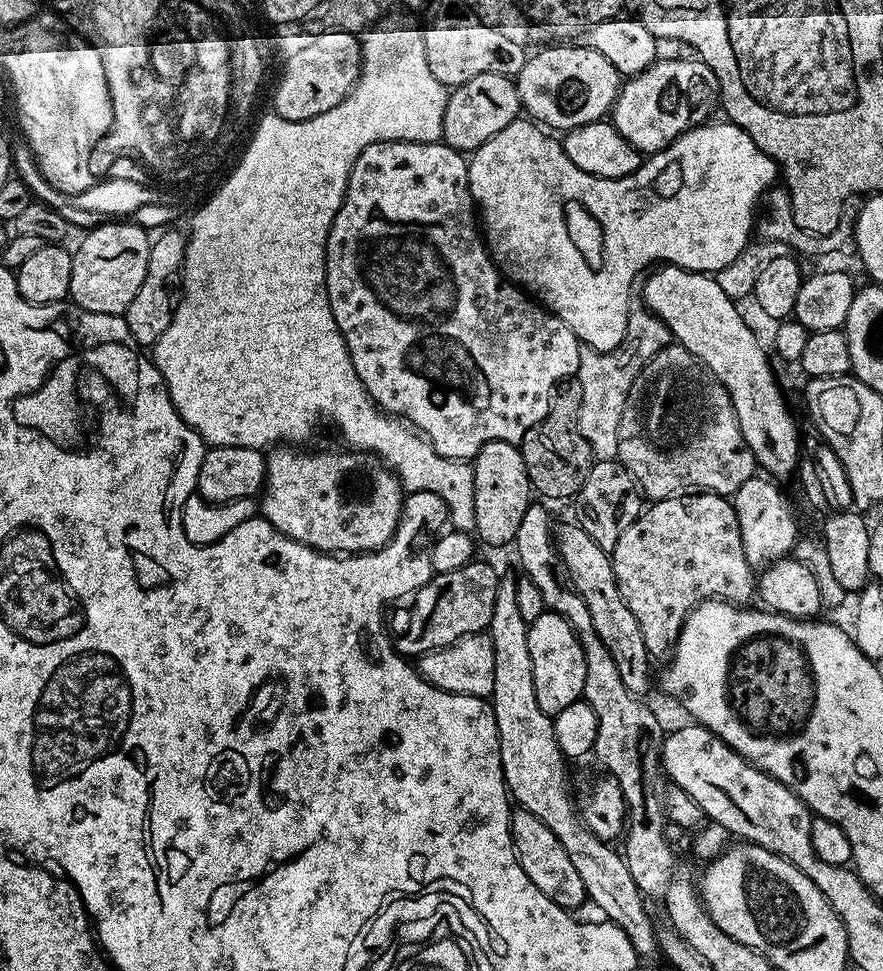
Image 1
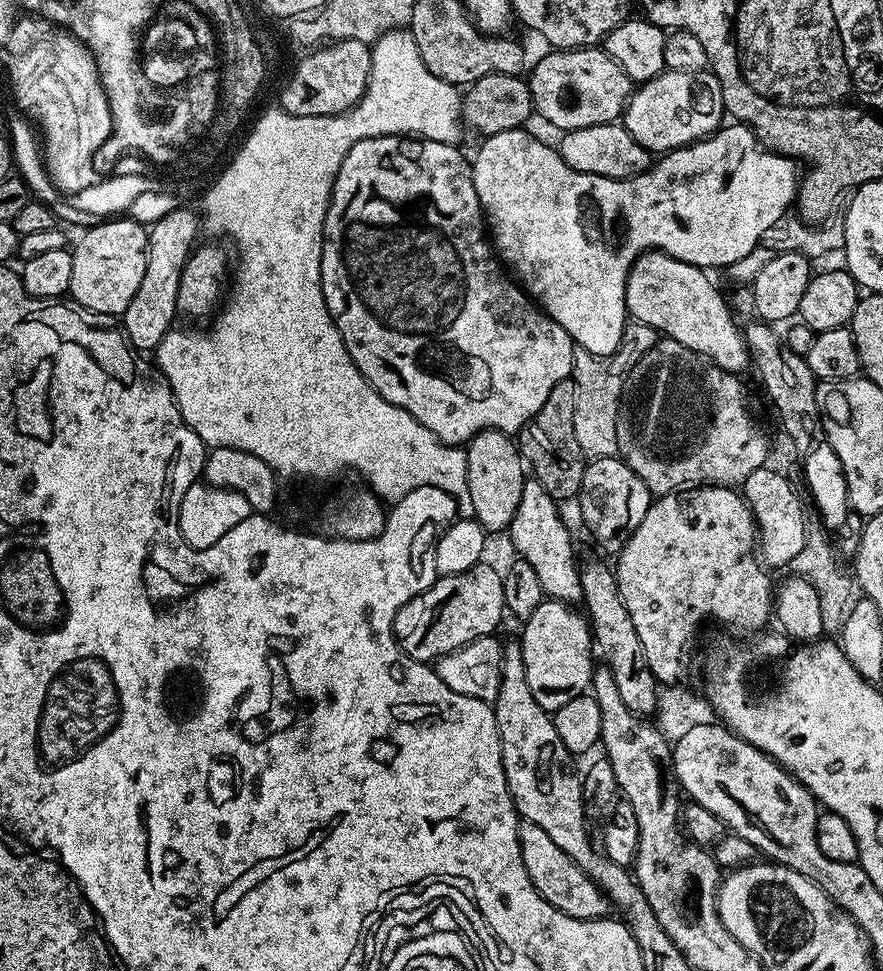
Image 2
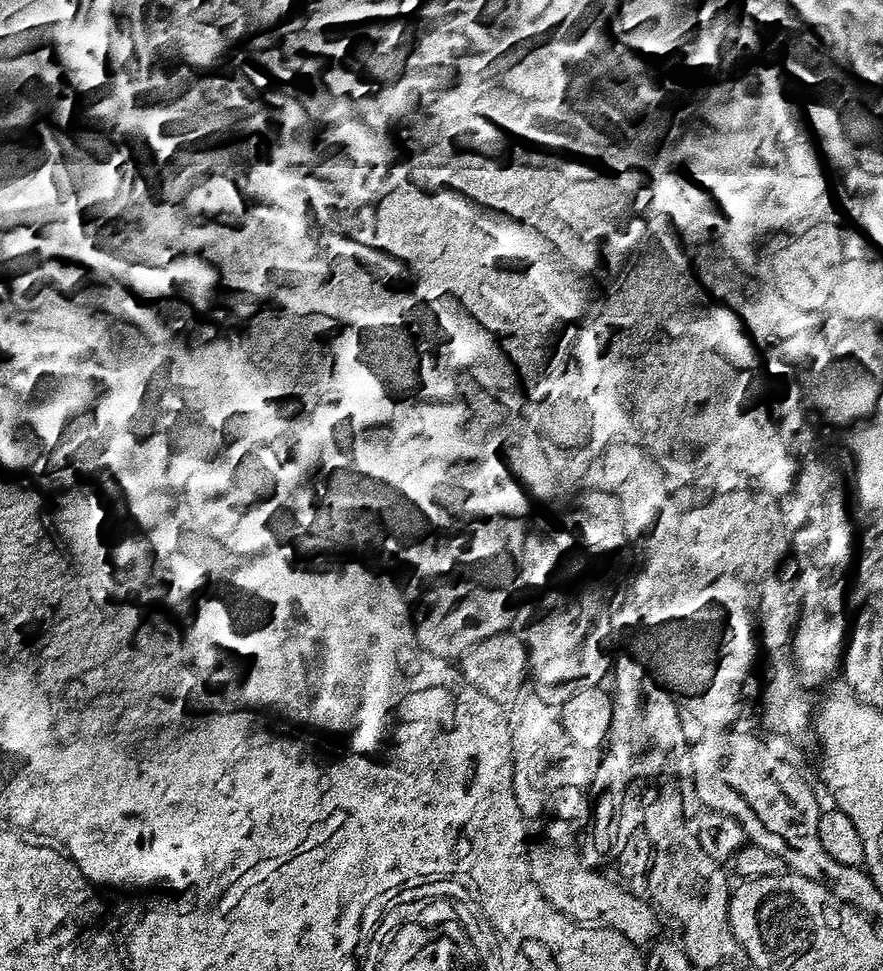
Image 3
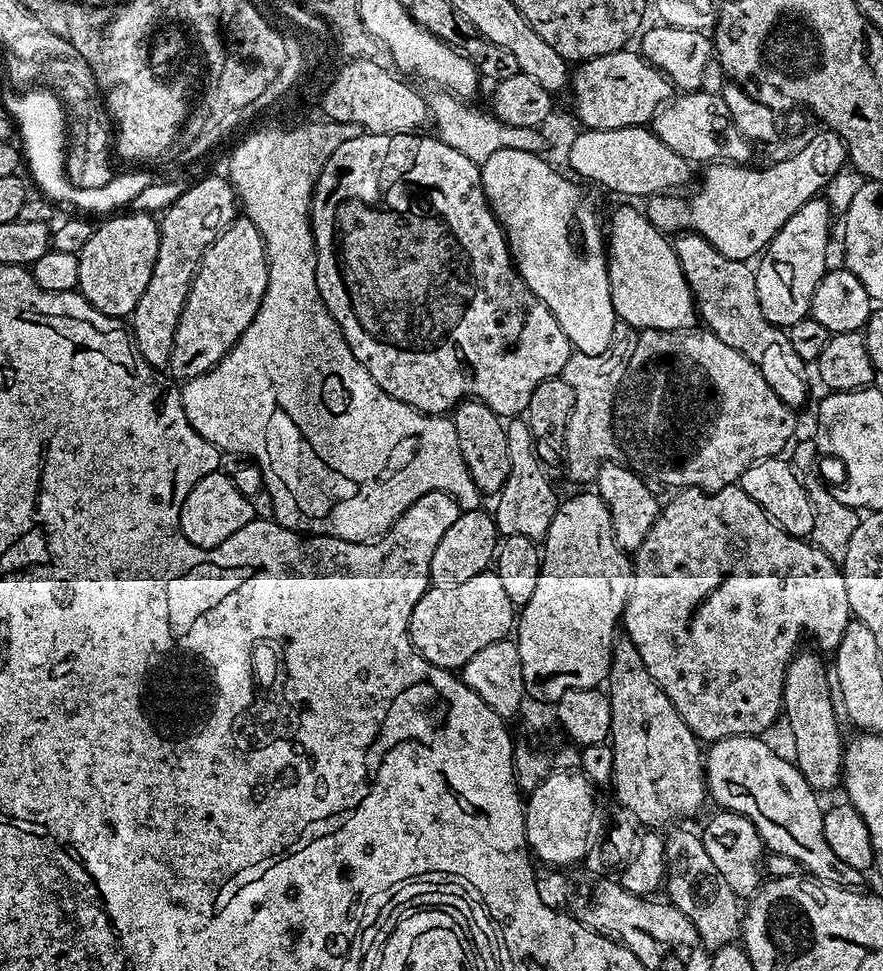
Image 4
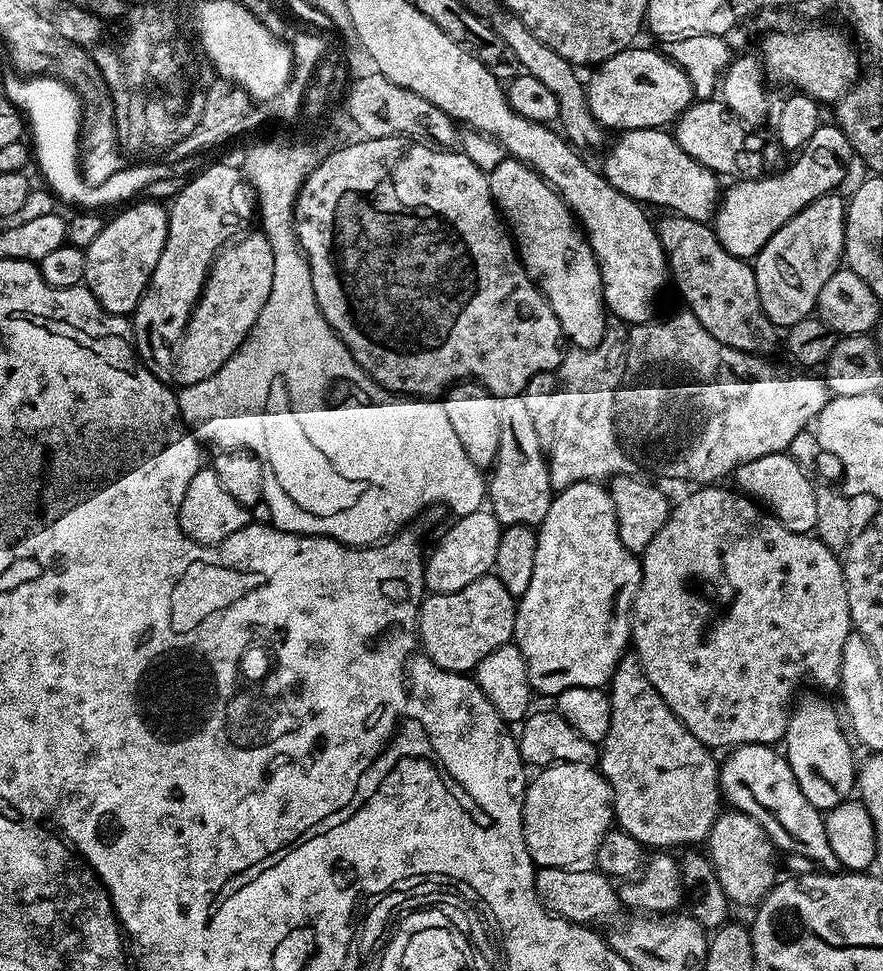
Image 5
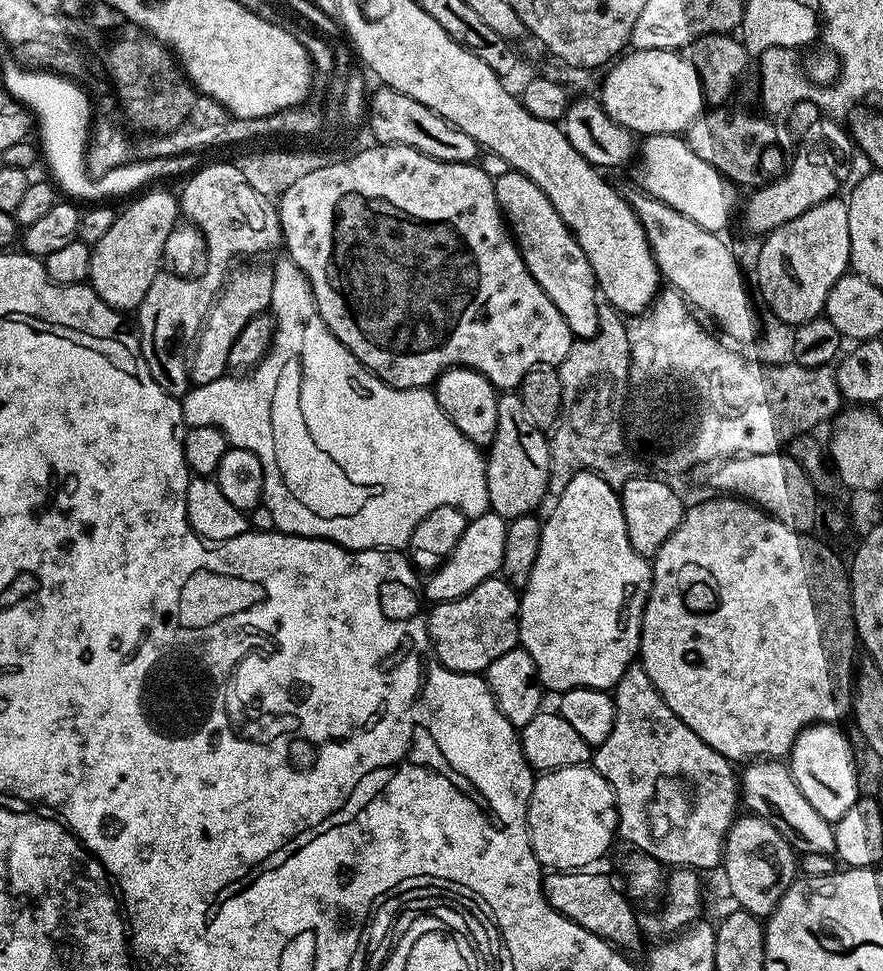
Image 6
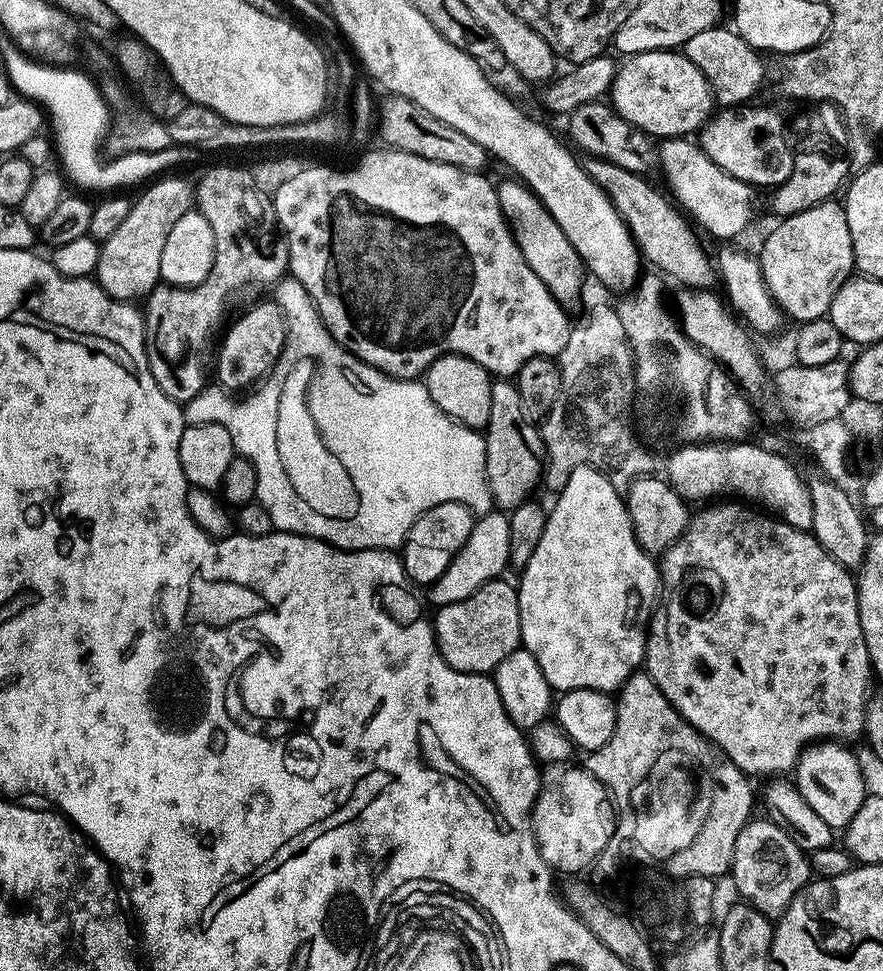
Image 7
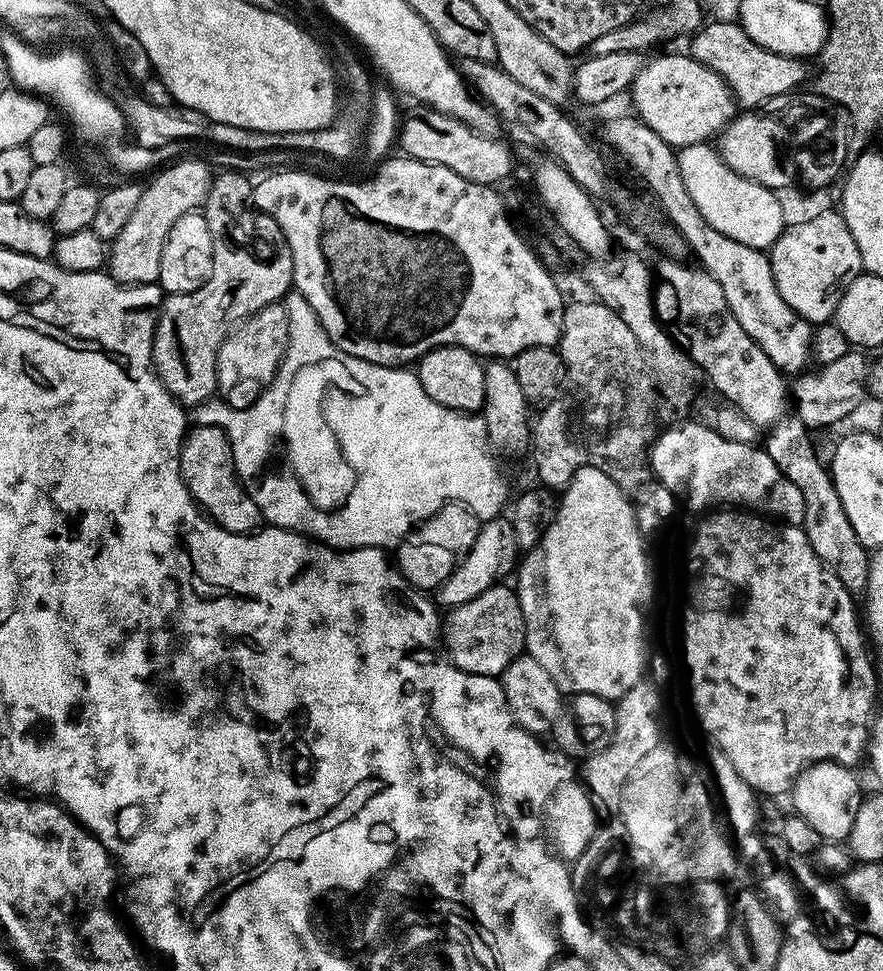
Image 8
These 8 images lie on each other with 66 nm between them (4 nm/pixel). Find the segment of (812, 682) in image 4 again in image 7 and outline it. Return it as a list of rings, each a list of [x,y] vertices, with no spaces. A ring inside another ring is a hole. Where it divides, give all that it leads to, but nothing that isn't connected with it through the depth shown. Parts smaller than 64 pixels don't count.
[[[817,742],[804,749],[794,769],[794,783],[802,798],[806,798],[806,802],[810,802],[810,810],[814,810],[814,814],[834,830],[848,827],[866,795],[860,760],[848,748],[851,747],[840,742]]]

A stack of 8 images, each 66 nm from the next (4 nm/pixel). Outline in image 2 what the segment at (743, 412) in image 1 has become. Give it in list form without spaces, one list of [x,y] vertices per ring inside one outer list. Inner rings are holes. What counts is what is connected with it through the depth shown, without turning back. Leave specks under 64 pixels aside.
[[[655,250],[646,252],[635,260],[632,269],[628,272],[624,295],[628,316],[635,323],[648,324],[656,333],[663,334],[669,340],[682,342],[682,346],[694,350],[699,356],[705,356],[722,370],[743,373],[743,368],[747,369],[750,364],[748,346],[744,343],[744,333],[739,327],[736,329],[736,324],[732,321],[734,312],[729,301],[720,297],[719,290],[712,285],[712,280],[708,276],[711,275],[705,269],[676,260],[664,252]]]

